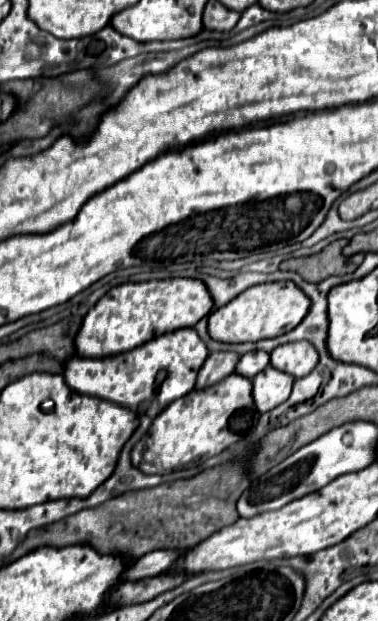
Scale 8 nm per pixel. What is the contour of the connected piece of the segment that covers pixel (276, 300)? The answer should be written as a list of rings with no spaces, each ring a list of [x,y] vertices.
[[[268,282],[240,292],[234,300],[208,316],[208,334],[218,342],[258,342],[296,328],[310,308],[310,300],[294,282]]]

